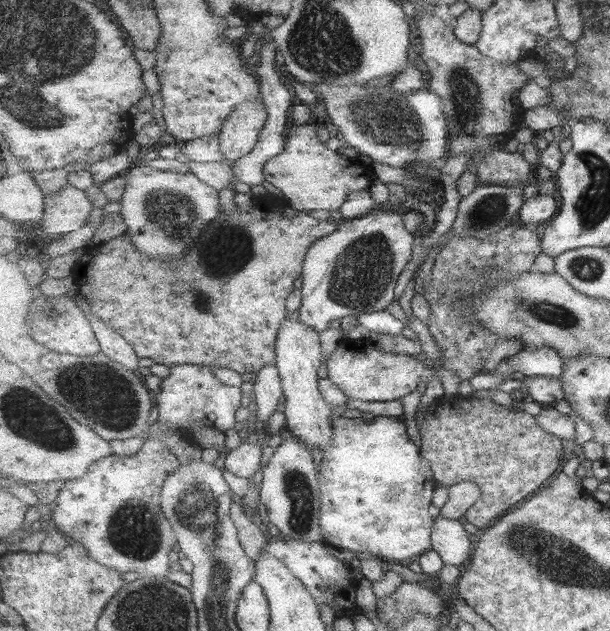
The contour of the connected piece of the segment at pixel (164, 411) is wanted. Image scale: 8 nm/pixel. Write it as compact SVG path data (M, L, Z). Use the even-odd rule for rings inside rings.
M171 365L169 370L169 376L160 384L160 393L155 395L160 428L177 430L181 436L187 436L186 428L192 421L222 433L238 428L235 412L241 408L245 396L240 387L223 384L213 375L211 368L205 365Z

